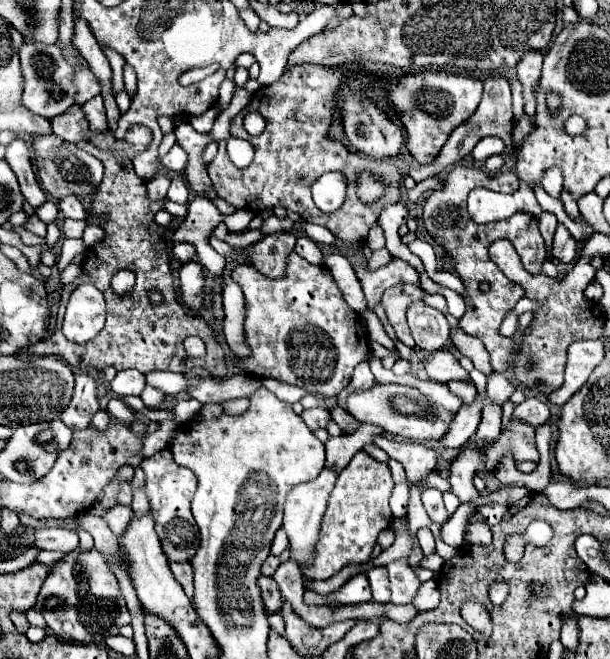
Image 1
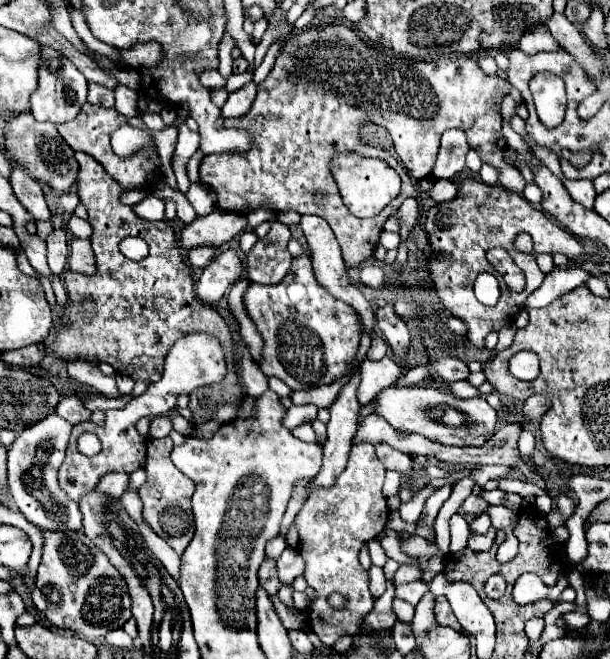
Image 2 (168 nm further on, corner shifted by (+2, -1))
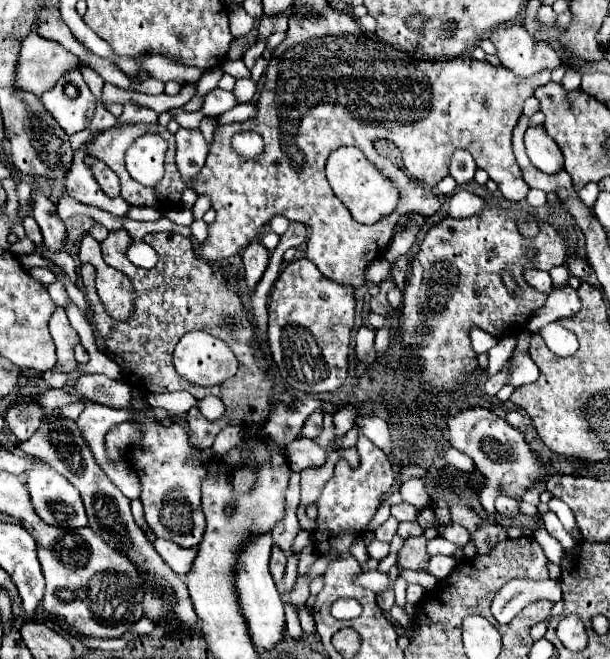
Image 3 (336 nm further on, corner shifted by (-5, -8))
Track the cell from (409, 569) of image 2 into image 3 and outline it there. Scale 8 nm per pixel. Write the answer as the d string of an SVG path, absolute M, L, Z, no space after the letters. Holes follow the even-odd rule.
M371 570L371 572L359 574L357 584L367 588L367 590L371 590L371 592L375 592L375 594L381 594L381 592L385 592L385 590L389 590L393 586L389 574L379 572L379 570Z

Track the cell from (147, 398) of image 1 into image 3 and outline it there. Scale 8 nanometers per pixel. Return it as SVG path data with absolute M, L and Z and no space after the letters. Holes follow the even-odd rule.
M75 402L73 404L63 406L63 408L60 408L62 416L72 420L77 420L83 410L84 404L82 402Z

